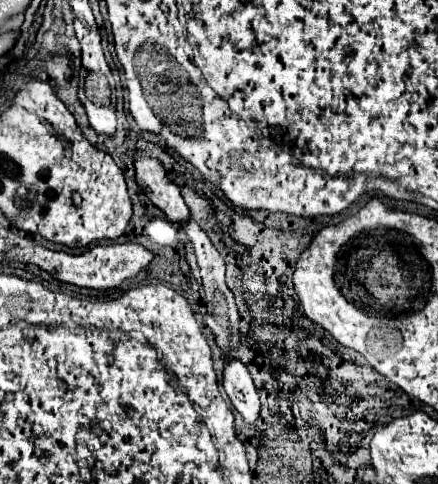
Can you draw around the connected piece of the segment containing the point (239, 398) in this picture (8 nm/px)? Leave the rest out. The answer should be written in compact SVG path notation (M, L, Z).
M230 361L224 367L224 381L222 381L234 409L242 415L246 425L256 425L260 419L260 399L258 391L252 383L248 369L238 361Z

